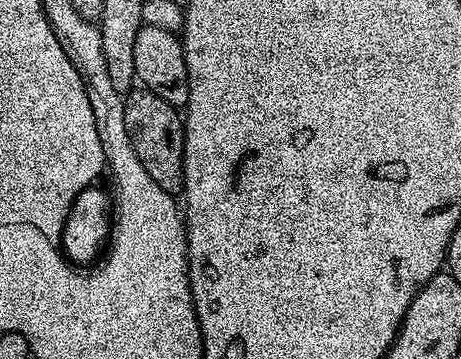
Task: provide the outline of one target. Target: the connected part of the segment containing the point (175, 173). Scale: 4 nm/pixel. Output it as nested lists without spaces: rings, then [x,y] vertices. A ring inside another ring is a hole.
[[[136,88],[124,98],[126,132],[130,132],[130,140],[134,144],[134,152],[138,152],[138,160],[142,160],[146,172],[154,182],[168,194],[179,195],[184,188],[184,124],[182,114],[177,107],[166,104],[162,96],[154,96],[154,92]]]

